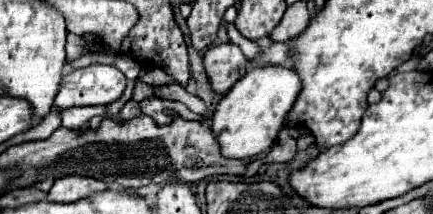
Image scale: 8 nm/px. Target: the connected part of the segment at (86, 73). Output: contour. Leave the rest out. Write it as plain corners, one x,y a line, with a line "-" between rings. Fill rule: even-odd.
90,65
76,69
62,79
54,105
60,109
108,105
122,97
126,81
126,75
112,65

